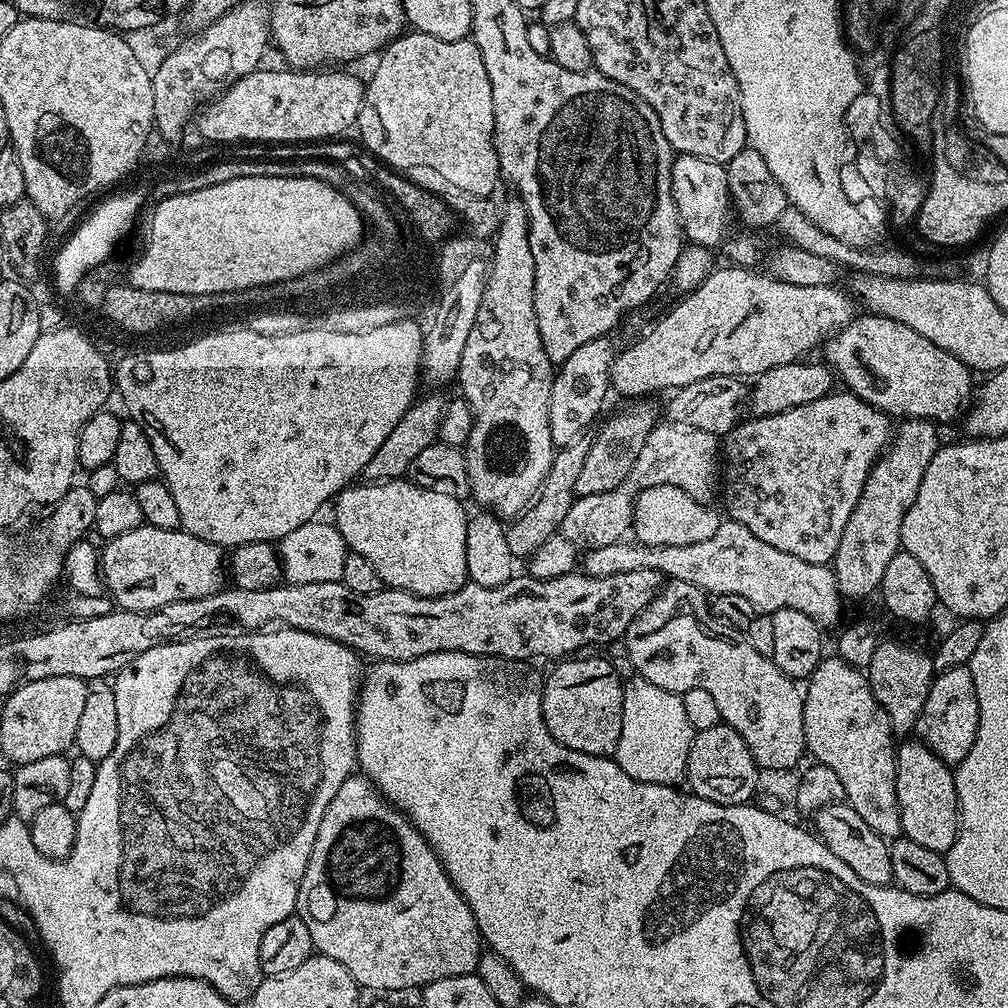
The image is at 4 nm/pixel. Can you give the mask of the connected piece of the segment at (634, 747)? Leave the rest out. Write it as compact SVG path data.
M639 678L625 683L622 738L618 738L614 759L619 768L630 774L630 778L647 784L679 785L688 771L693 735L694 729L686 719L686 706L681 693L662 690L662 686L654 686L654 682Z

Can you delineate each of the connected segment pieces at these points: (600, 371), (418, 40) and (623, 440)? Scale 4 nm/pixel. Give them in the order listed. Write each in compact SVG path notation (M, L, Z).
M599 336L597 340L586 342L586 346L578 346L578 350L574 350L574 354L570 354L570 358L566 358L566 362L562 362L553 375L550 438L556 448L574 442L597 423L596 415L603 410L604 399L610 396L610 373L617 354L617 349L612 348L610 341L608 336Z
M412 30L397 36L379 53L378 59L380 61L372 77L367 77L362 110L355 123L355 127L360 128L359 143L364 143L375 159L393 170L430 166L460 189L491 197L502 177L496 153L494 98L490 94L490 78L476 43L471 38L439 40L425 32Z
M648 402L629 403L632 404L629 408L622 409L621 412L610 417L604 425L601 423L595 429L590 454L586 454L586 462L582 462L582 470L578 473L577 497L614 491L615 487L629 474L631 467L638 459L638 454L642 451L642 446L646 443L646 438L662 416L661 409L659 412L658 409L651 408L646 403Z

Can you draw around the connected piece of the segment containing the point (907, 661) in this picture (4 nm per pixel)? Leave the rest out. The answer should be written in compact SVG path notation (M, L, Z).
M892 640L886 641L885 644L883 641L877 643L866 675L874 698L878 698L890 718L893 733L900 738L907 737L915 729L922 714L922 706L926 706L926 694L930 694L934 675L931 655L927 651L919 652L916 648L895 644Z

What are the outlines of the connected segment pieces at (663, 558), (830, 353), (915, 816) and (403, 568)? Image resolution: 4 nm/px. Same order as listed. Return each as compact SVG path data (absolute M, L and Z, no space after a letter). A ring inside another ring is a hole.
M725 519L711 538L690 542L690 546L628 543L627 539L623 539L614 545L589 551L582 560L583 571L590 576L609 576L653 568L669 581L690 582L690 586L703 588L705 593L737 596L760 614L771 614L783 608L802 610L802 614L814 618L814 622L824 630L835 629L841 623L840 615L844 612L846 600L836 587L836 574L829 565L802 562L802 558L794 558L794 554L786 554L775 546L769 546L767 542L762 542L762 538L750 534L750 530L746 530L746 526L737 520Z
M857 315L823 345L823 359L838 377L839 383L841 380L844 383L841 385L847 391L862 398L862 402L874 406L879 412L887 412L892 418L930 420L940 426L950 423L951 420L959 421L962 409L974 396L972 369L954 358L954 354L934 346L934 342L929 342L927 338L922 338L918 330L910 330L910 326L902 326L902 322L894 322L894 318L863 315Z
M905 739L896 750L896 793L903 835L929 850L941 854L948 852L950 846L954 846L954 838L960 828L960 803L956 800L953 769L919 740Z
M407 478L399 480L386 480L383 482L356 482L344 489L335 497L336 517L334 523L336 529L342 534L342 538L348 544L351 551L362 554L370 562L370 566L374 566L374 570L378 570L378 574L384 580L385 585L390 588L401 588L415 596L441 596L442 594L450 594L454 590L458 590L463 584L469 583L466 564L466 534L469 513L464 513L464 504L459 500L450 498L450 494L437 494L434 490L426 490L422 486L413 484Z

